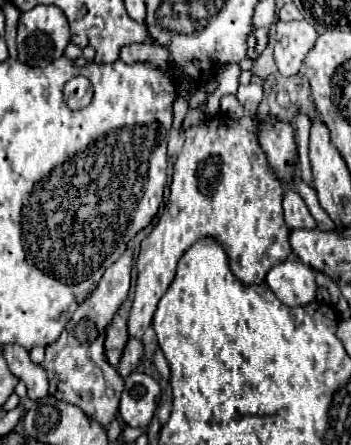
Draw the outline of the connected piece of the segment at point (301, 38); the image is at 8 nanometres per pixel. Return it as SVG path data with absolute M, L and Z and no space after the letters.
M278 21L274 39L274 59L280 75L296 75L306 53L316 43L316 29L308 21Z

